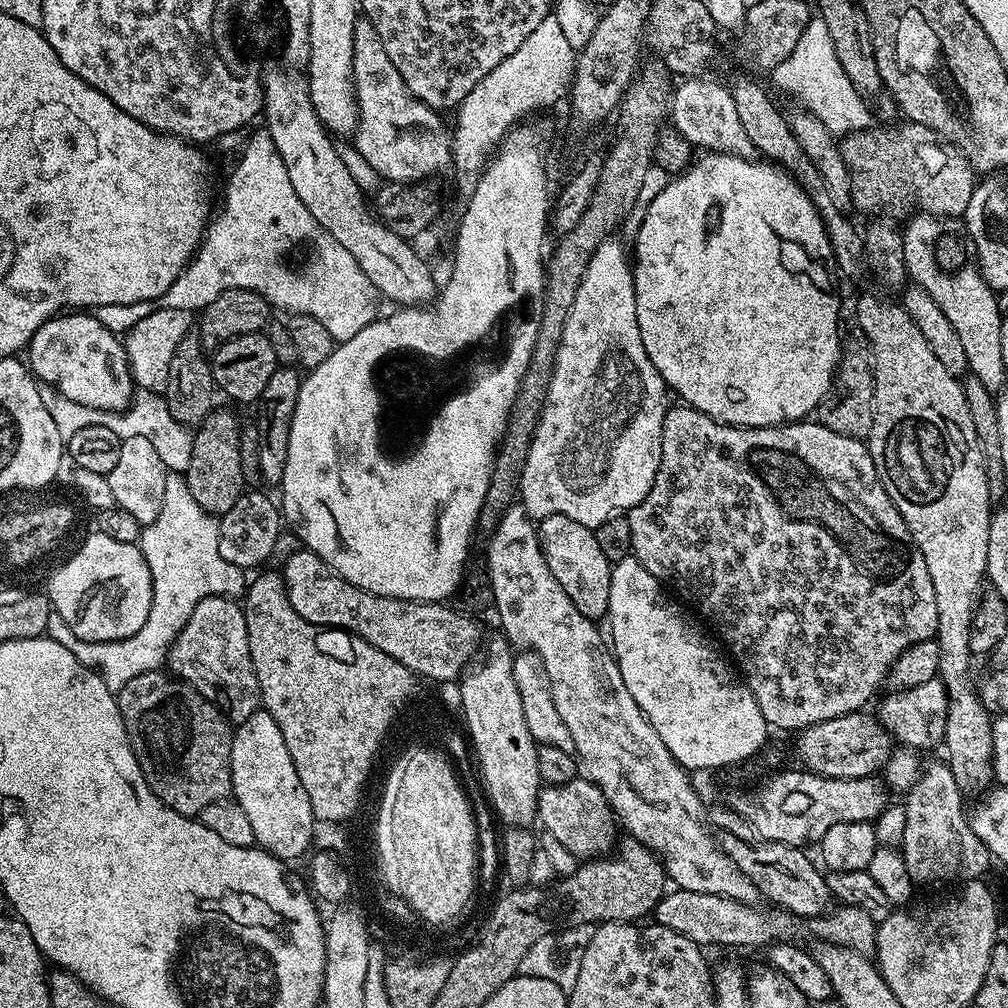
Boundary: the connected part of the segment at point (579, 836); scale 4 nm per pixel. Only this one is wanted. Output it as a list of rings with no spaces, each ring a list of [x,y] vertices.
[[[587,778],[541,787],[536,815],[539,823],[544,823],[543,831],[558,838],[558,842],[562,842],[562,846],[577,858],[600,858],[617,847],[617,817],[603,797],[602,790]]]

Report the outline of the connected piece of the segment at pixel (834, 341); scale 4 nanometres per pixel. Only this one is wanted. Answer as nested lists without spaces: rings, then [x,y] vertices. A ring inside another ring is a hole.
[[[710,152],[701,157],[701,160],[700,157],[693,159],[685,171],[669,179],[666,190],[662,190],[662,194],[658,194],[658,198],[654,198],[654,202],[650,202],[650,206],[644,211],[642,226],[634,237],[636,256],[634,252],[632,281],[642,346],[646,346],[646,354],[665,385],[675,395],[677,392],[687,407],[697,408],[699,412],[704,412],[719,424],[732,424],[736,428],[775,428],[800,422],[803,416],[808,416],[811,412],[813,415],[819,409],[820,403],[828,397],[828,392],[832,389],[832,381],[836,378],[836,365],[840,362],[842,351],[842,332],[792,332],[792,336],[788,336],[784,328],[768,328],[768,324],[760,324],[760,320],[752,316],[752,300],[744,300],[744,296],[752,296],[752,292],[744,292],[744,276],[748,276],[744,268],[752,268],[752,264],[744,264],[740,256],[744,256],[748,248],[756,248],[756,244],[784,244],[784,248],[796,248],[796,252],[800,252],[800,236],[804,236],[804,232],[812,232],[812,236],[828,236],[828,232],[824,229],[824,222],[804,187],[775,163],[761,162],[759,159],[743,160],[740,156],[731,156],[725,152]],[[768,232],[776,232],[780,240],[752,240],[752,236],[768,236]]]

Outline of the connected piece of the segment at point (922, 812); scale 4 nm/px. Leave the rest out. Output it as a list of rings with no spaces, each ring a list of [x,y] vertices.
[[[947,763],[932,764],[923,769],[918,782],[908,789],[906,799],[903,801],[906,810],[906,830],[902,841],[902,855],[906,862],[906,870],[910,874],[913,885],[944,884],[947,880],[967,882],[980,880],[983,872],[987,870],[988,863],[993,863],[993,856],[988,853],[988,847],[974,834],[966,808],[960,805],[960,792],[962,785],[956,781],[954,774],[948,769]]]

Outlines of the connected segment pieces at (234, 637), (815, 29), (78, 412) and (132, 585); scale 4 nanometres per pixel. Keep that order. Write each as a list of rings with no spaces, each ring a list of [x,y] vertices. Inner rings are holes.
[[[211,596],[198,606],[168,651],[166,668],[178,680],[185,680],[202,698],[220,709],[233,725],[239,726],[250,714],[261,711],[258,674],[250,658],[250,638],[246,634],[243,607],[235,599]]]
[[[813,18],[806,26],[802,38],[798,38],[798,46],[794,46],[794,54],[786,58],[777,68],[772,69],[770,79],[784,92],[789,92],[797,100],[799,107],[817,119],[821,120],[833,134],[847,134],[850,132],[863,132],[865,128],[873,127],[872,112],[867,101],[864,101],[850,86],[850,78],[846,78],[846,70],[842,70],[842,62],[838,62],[838,54],[834,54],[834,41],[830,39],[830,30],[826,30],[826,22]]]
[[[40,384],[38,390],[65,444],[77,434],[78,430],[85,429],[88,425],[106,426],[108,430],[118,434],[121,440],[138,437],[153,443],[158,458],[162,459],[169,471],[182,474],[188,470],[194,434],[187,425],[178,423],[177,419],[170,414],[169,406],[161,393],[137,389],[127,406],[119,410],[83,406],[82,403],[66,398],[60,391],[53,390],[49,384]]]
[[[93,531],[85,535],[77,552],[48,577],[53,612],[62,614],[66,626],[78,638],[90,642],[114,642],[138,634],[150,618],[152,575],[136,544],[106,538]]]

